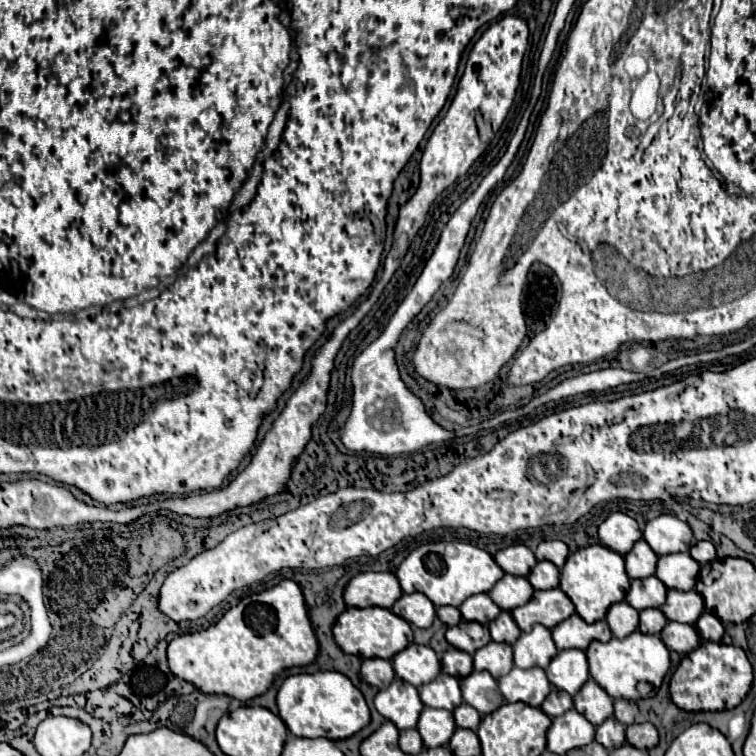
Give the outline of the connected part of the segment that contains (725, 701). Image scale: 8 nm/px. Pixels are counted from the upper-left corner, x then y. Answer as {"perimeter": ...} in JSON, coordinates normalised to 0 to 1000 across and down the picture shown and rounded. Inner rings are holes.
{"perimeter":[[[930,848],[919,861],[901,872],[888,896],[885,914],[888,927],[903,940],[956,940],[970,938],[983,927],[993,911],[993,901],[996,888],[988,866],[983,866],[983,858],[959,851]]]}

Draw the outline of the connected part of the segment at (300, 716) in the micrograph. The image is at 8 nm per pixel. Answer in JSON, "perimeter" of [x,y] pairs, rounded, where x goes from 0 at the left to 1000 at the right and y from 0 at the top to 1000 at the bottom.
{"perimeter":[[[419,888],[411,893],[398,890],[380,896],[366,917],[366,935],[369,948],[390,975],[433,975],[438,980],[448,980],[470,972],[491,954],[488,935],[478,914],[446,888]]]}

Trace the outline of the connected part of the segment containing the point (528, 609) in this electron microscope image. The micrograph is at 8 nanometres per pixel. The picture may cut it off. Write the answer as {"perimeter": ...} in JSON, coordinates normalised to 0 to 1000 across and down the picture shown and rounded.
{"perimeter":[[[742,779],[708,782],[708,787],[692,803],[681,803],[676,808],[689,835],[702,835],[708,824],[716,824],[724,832],[731,832],[737,824],[742,824],[758,811],[761,811],[761,803]]]}

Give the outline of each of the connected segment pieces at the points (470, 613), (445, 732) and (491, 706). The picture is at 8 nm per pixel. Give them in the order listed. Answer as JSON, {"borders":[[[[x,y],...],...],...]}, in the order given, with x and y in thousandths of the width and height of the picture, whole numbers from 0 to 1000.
{"borders":[[[[644,784],[623,787],[620,792],[612,795],[607,808],[615,821],[631,821],[639,827],[649,824],[649,819],[657,819],[657,813],[663,811],[663,806],[655,800],[655,795]]],[[[562,935],[554,946],[552,967],[557,970],[562,988],[583,988],[583,985],[594,983],[602,964],[604,964],[604,959],[602,959],[597,940]]],[[[626,888],[618,898],[610,901],[610,914],[612,927],[628,935],[636,946],[647,946],[668,930],[657,901],[644,893],[644,888]]]]}

